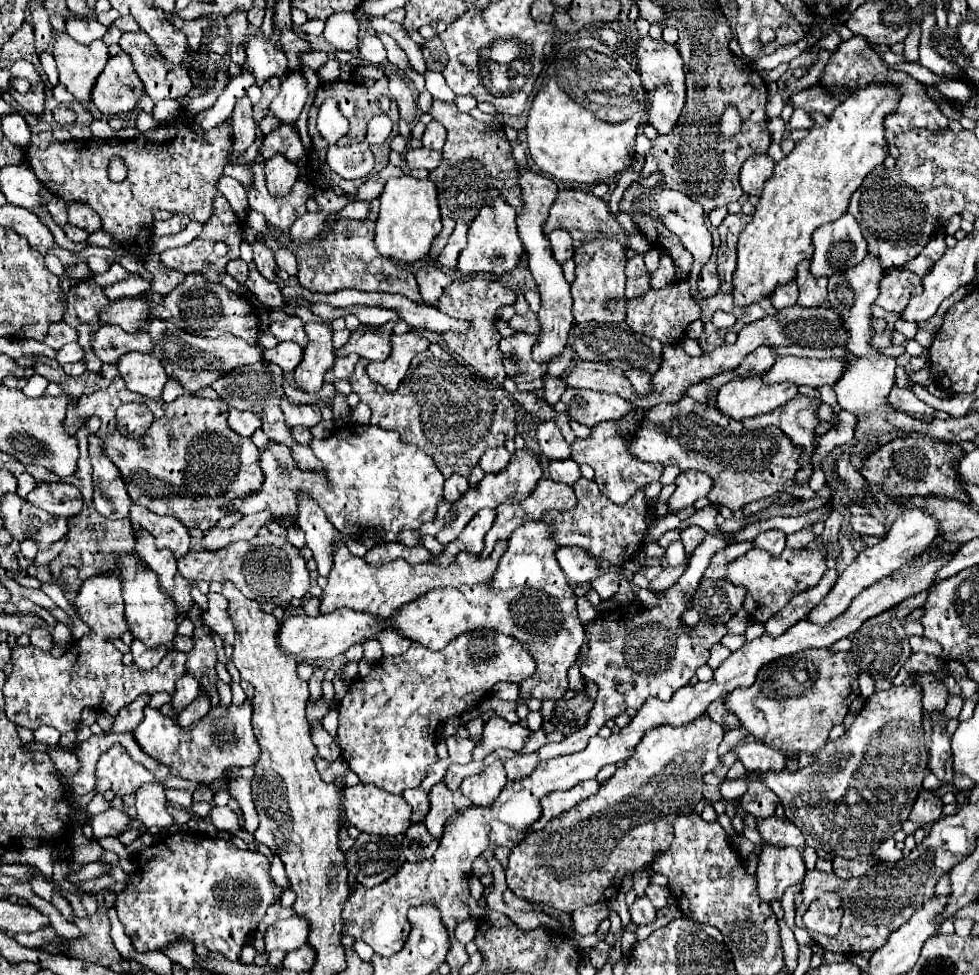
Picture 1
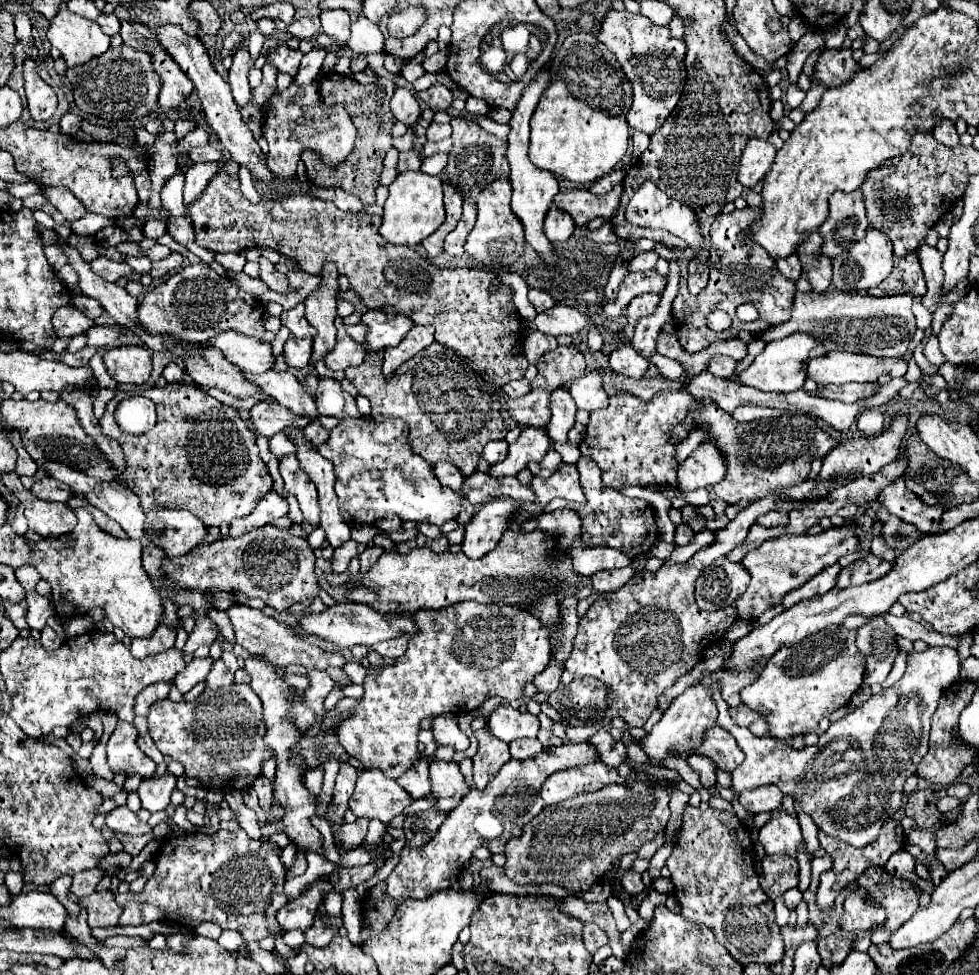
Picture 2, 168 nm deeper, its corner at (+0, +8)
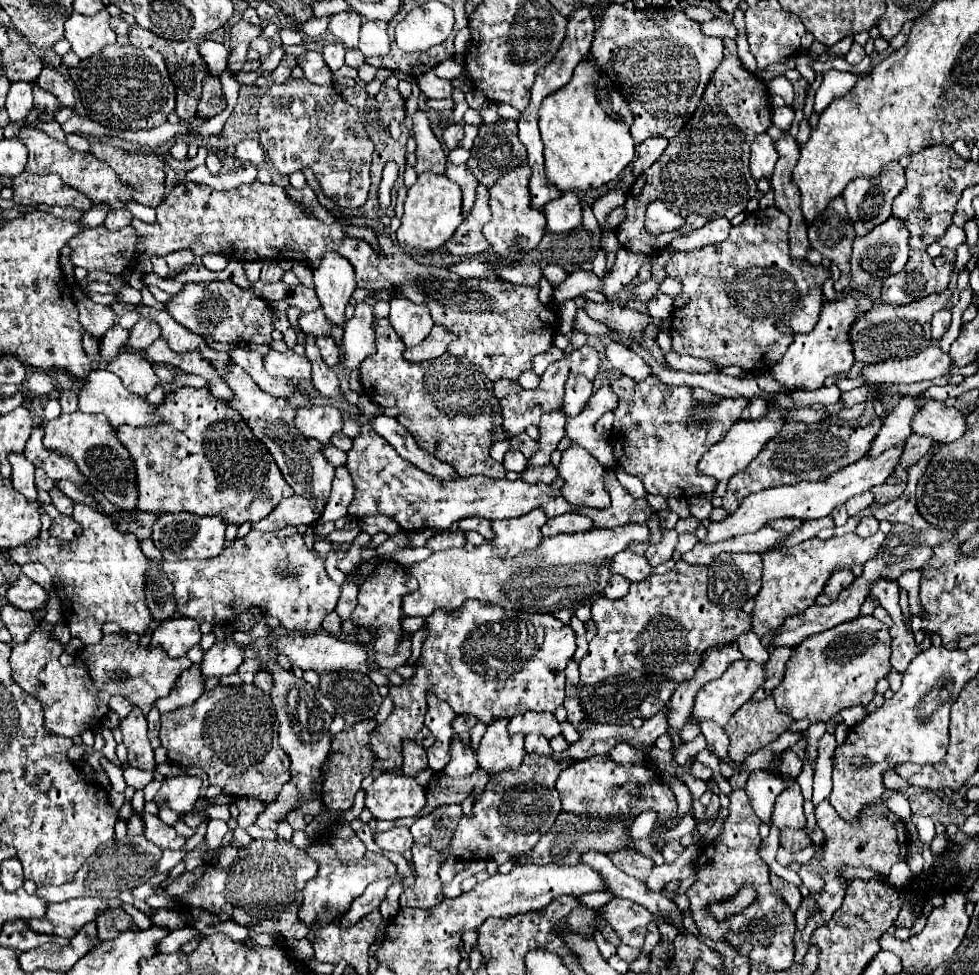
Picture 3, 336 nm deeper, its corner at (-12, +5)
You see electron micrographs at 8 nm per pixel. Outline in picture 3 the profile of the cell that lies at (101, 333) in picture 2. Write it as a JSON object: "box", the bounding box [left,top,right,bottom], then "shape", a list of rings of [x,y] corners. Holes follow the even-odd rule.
{"box":[126,320,160,352],"shape":[[[138,320],[138,322],[134,324],[134,328],[130,330],[130,338],[128,338],[128,342],[126,342],[126,348],[128,348],[128,350],[138,350],[138,352],[142,352],[142,350],[146,350],[158,336],[160,336],[160,332],[158,332],[158,326],[156,326],[154,322],[150,322],[150,320]]]}

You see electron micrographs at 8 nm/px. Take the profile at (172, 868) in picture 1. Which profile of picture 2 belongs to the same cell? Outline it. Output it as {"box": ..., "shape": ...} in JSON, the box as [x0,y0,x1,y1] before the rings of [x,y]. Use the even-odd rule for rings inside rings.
{"box":[116,829,288,941],"shape":[[[244,829],[238,831],[216,831],[212,835],[182,835],[166,839],[166,845],[156,857],[156,871],[148,879],[144,891],[140,895],[126,893],[116,895],[116,903],[124,909],[120,917],[120,925],[142,925],[152,921],[166,923],[188,923],[190,927],[198,927],[202,921],[214,921],[222,929],[234,929],[242,933],[246,941],[260,941],[268,935],[284,935],[284,929],[276,921],[278,909],[288,903],[284,893],[286,883],[286,867],[280,861],[280,847],[272,841],[256,841],[246,835]]]}

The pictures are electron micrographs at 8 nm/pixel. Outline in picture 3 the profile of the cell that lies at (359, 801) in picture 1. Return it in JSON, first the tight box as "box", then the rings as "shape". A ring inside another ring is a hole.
{"box":[366,774,426,820],"shape":[[[382,774],[366,794],[366,808],[376,820],[416,816],[426,806],[426,790],[414,778]]]}

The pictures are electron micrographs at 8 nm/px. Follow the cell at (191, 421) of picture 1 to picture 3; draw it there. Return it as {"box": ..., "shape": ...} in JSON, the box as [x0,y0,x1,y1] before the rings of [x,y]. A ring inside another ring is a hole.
{"box":[116,386,294,524],"shape":[[[184,386],[166,392],[164,402],[156,410],[164,419],[162,426],[130,428],[124,424],[116,428],[118,440],[122,440],[136,466],[138,508],[142,512],[192,512],[198,516],[222,516],[226,524],[254,524],[266,518],[282,498],[294,494],[270,452],[266,452],[266,446],[254,440],[254,434],[242,416],[238,416],[238,412],[234,412],[224,400],[214,398],[208,388]],[[174,424],[182,424],[182,430]]]}

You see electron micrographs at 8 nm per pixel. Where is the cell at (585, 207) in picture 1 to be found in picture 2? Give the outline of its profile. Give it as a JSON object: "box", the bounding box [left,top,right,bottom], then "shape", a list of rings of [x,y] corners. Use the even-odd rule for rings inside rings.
{"box":[556,185,622,227],"shape":[[[614,185],[614,189],[604,197],[592,195],[586,189],[576,189],[568,193],[558,193],[556,207],[570,213],[576,225],[582,227],[582,225],[588,225],[596,217],[610,221],[616,215],[620,195],[622,195],[622,185]]]}

